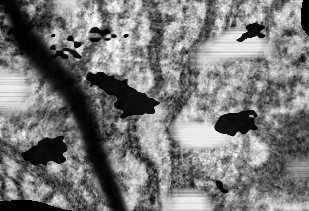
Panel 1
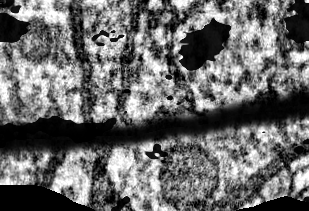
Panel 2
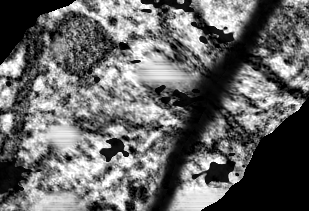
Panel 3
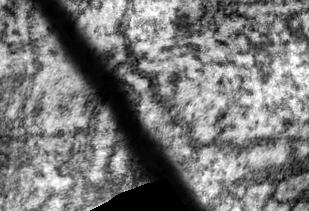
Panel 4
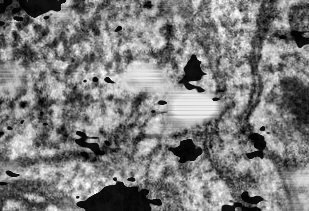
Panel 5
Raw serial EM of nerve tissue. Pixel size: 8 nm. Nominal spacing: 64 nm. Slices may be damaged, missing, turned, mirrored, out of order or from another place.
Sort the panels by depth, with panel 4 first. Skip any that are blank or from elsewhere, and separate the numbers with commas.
4, 1, 3, 2, 5

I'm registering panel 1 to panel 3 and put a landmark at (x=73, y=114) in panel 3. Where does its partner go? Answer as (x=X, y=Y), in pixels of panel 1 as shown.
(x=56, y=130)

